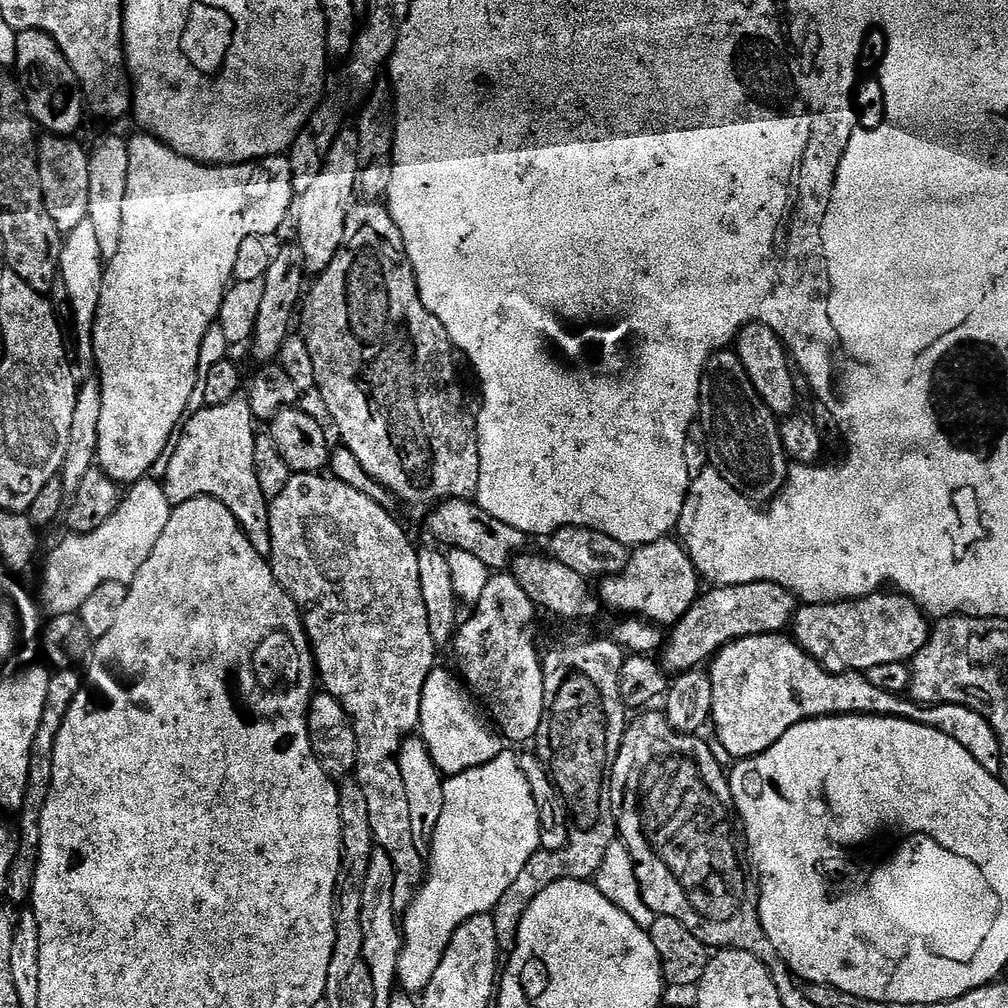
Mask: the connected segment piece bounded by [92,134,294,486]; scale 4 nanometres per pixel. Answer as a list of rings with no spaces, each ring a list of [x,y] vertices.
[[[140,134],[144,136],[131,137],[127,141],[129,150],[129,181],[126,184],[126,196],[123,199],[122,205],[122,234],[121,241],[118,243],[118,248],[112,260],[107,261],[104,269],[104,281],[102,282],[102,298],[98,298],[98,314],[96,315],[96,329],[92,335],[94,342],[94,354],[96,355],[96,363],[94,365],[95,371],[98,373],[100,381],[100,389],[102,390],[102,419],[98,422],[98,450],[96,451],[96,458],[99,467],[103,468],[104,473],[111,477],[121,486],[131,486],[137,480],[143,480],[149,475],[151,466],[156,462],[163,450],[170,443],[173,443],[174,437],[177,435],[178,429],[181,427],[182,421],[185,419],[186,413],[189,411],[188,403],[192,400],[192,395],[197,395],[198,381],[196,378],[196,371],[198,370],[198,358],[200,357],[200,347],[202,346],[202,338],[206,334],[206,330],[210,330],[212,324],[217,323],[220,315],[220,307],[224,301],[224,296],[228,293],[230,285],[233,283],[234,277],[232,271],[234,270],[234,262],[238,259],[238,249],[242,247],[242,241],[251,236],[267,236],[271,237],[272,232],[276,232],[284,224],[284,219],[289,219],[290,213],[294,208],[294,189],[292,186],[292,171],[290,170],[290,162],[288,156],[281,154],[278,156],[268,156],[265,160],[248,160],[244,164],[199,164],[190,158],[178,154],[170,147],[169,144],[158,139],[151,134]]]

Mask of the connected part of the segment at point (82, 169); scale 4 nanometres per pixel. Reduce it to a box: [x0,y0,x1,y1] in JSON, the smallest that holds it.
[36,134,90,234]

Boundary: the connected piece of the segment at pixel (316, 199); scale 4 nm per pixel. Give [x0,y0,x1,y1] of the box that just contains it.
[294,138,358,274]

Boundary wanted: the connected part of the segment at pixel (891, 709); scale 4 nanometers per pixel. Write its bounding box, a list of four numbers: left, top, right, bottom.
[710,634,1000,773]

